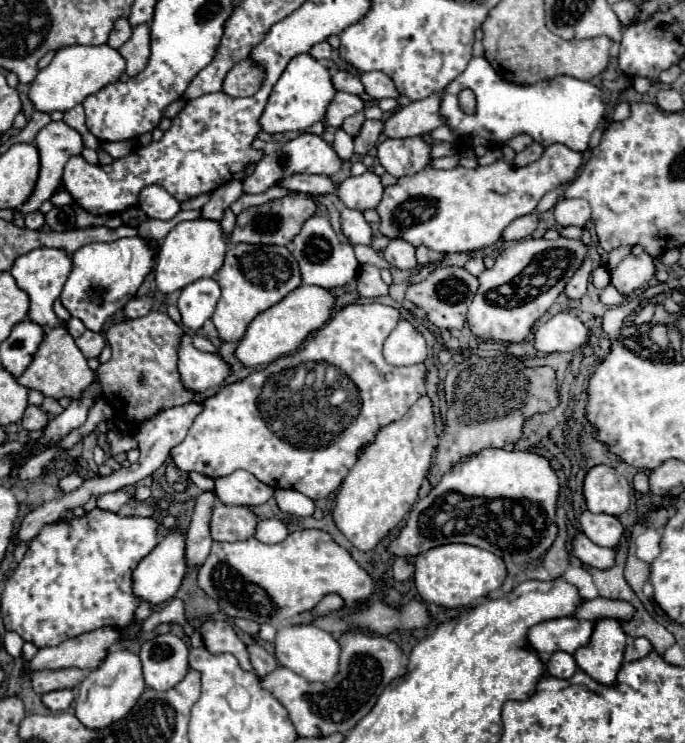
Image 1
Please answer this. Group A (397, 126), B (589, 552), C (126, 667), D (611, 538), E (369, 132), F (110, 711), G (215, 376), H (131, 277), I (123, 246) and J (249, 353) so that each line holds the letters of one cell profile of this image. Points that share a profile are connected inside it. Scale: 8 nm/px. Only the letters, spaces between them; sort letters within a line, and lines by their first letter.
A
B
C F
D
E
G
H I
J

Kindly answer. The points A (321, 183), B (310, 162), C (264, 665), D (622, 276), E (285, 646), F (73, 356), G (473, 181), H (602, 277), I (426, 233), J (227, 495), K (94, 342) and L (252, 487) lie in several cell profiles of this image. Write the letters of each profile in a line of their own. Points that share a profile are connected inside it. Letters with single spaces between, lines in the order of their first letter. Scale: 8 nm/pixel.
A
B
C
D
E
F
G I
H
J L
K

